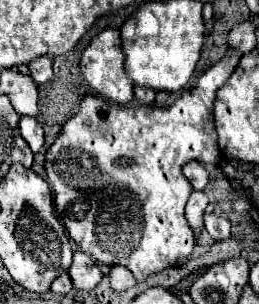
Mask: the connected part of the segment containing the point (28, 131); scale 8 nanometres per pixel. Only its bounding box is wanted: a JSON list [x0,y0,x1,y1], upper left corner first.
[19,116,45,154]

